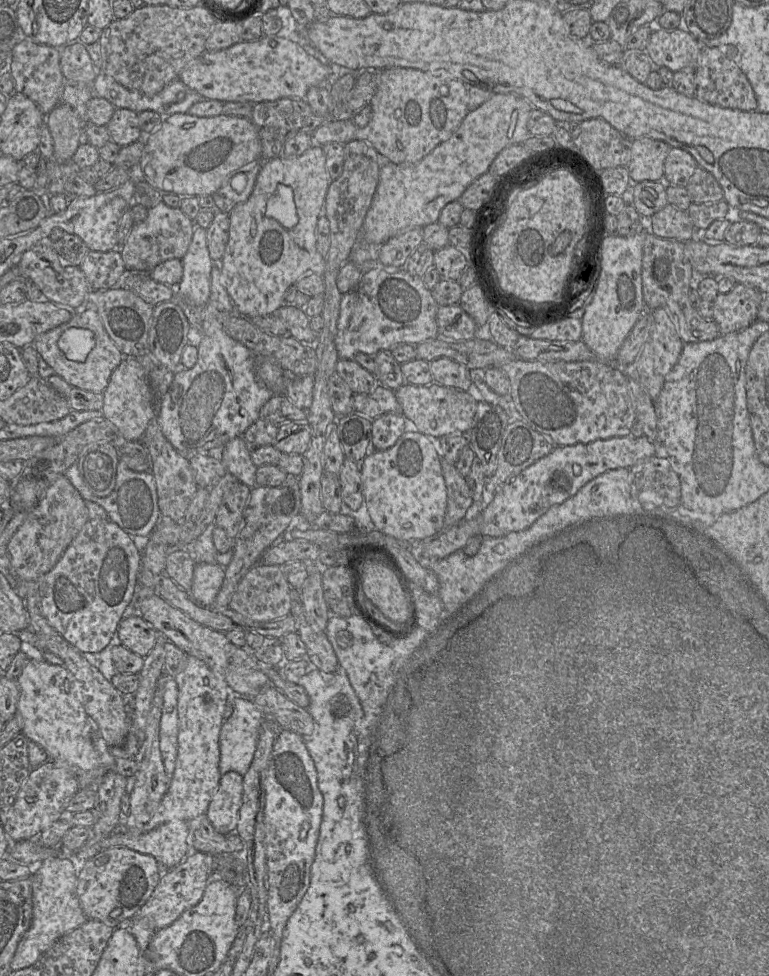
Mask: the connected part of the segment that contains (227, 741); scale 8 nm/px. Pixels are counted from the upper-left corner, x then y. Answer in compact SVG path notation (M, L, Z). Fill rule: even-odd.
M233 695L233 712L221 727L219 735L219 772L234 771L244 776L257 748L265 716L249 697Z

